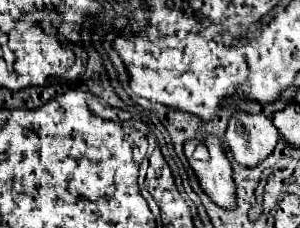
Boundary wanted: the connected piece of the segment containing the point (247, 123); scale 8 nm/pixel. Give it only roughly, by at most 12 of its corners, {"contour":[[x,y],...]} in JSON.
{"contour":[[234,112],[226,144],[236,162],[256,166],[278,144],[268,116]]}

